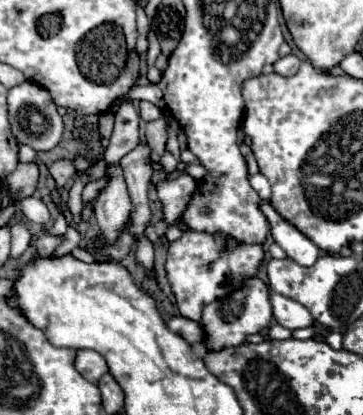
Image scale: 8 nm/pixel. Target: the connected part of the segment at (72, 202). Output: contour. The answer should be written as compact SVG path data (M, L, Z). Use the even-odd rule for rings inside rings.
M81 174L75 178L73 186L69 188L69 196L67 196L67 202L65 202L65 208L69 210L71 214L71 224L79 224L81 222L81 210L83 210L83 204L81 204L81 192L83 192L83 186L89 182L89 176L87 174Z

